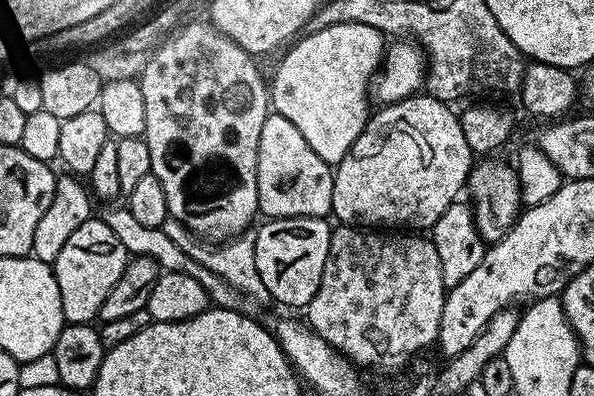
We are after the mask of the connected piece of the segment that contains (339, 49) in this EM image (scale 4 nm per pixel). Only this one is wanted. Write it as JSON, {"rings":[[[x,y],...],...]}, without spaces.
{"rings":[[[360,24],[316,27],[314,31],[286,49],[275,77],[269,80],[269,104],[301,130],[301,138],[313,146],[317,158],[336,166],[367,124],[369,85],[385,55],[385,37],[373,26]]]}

